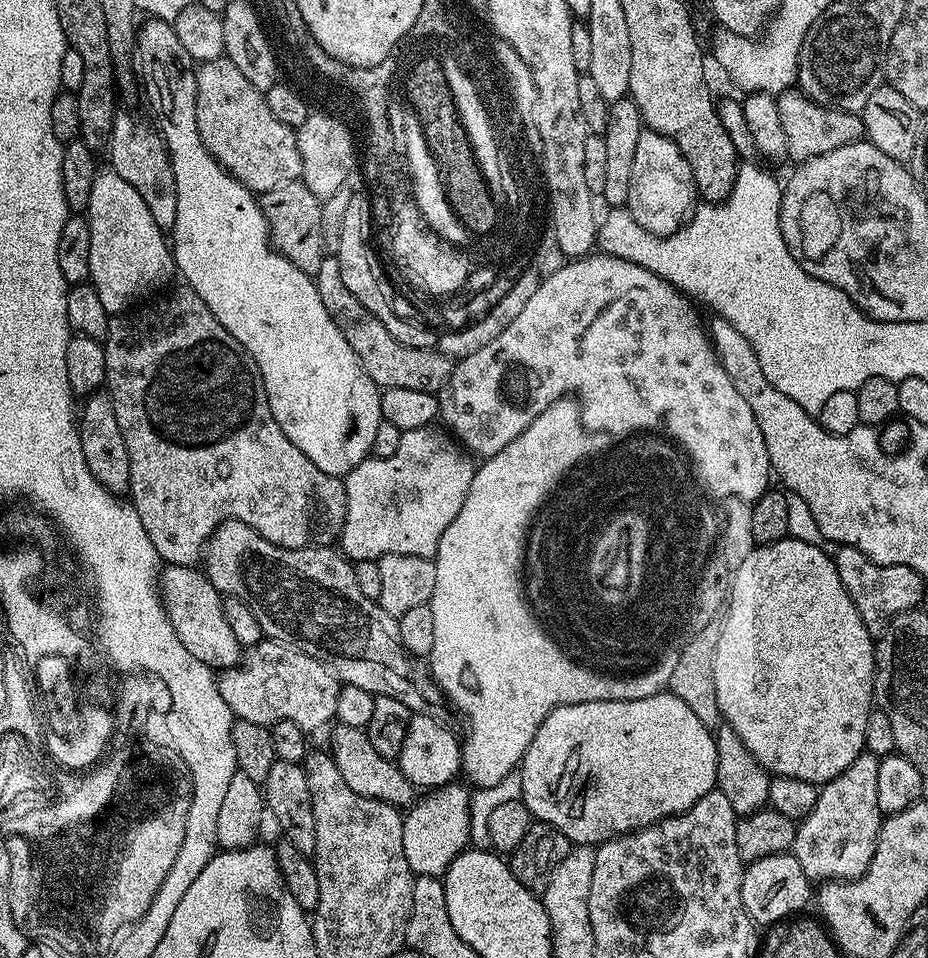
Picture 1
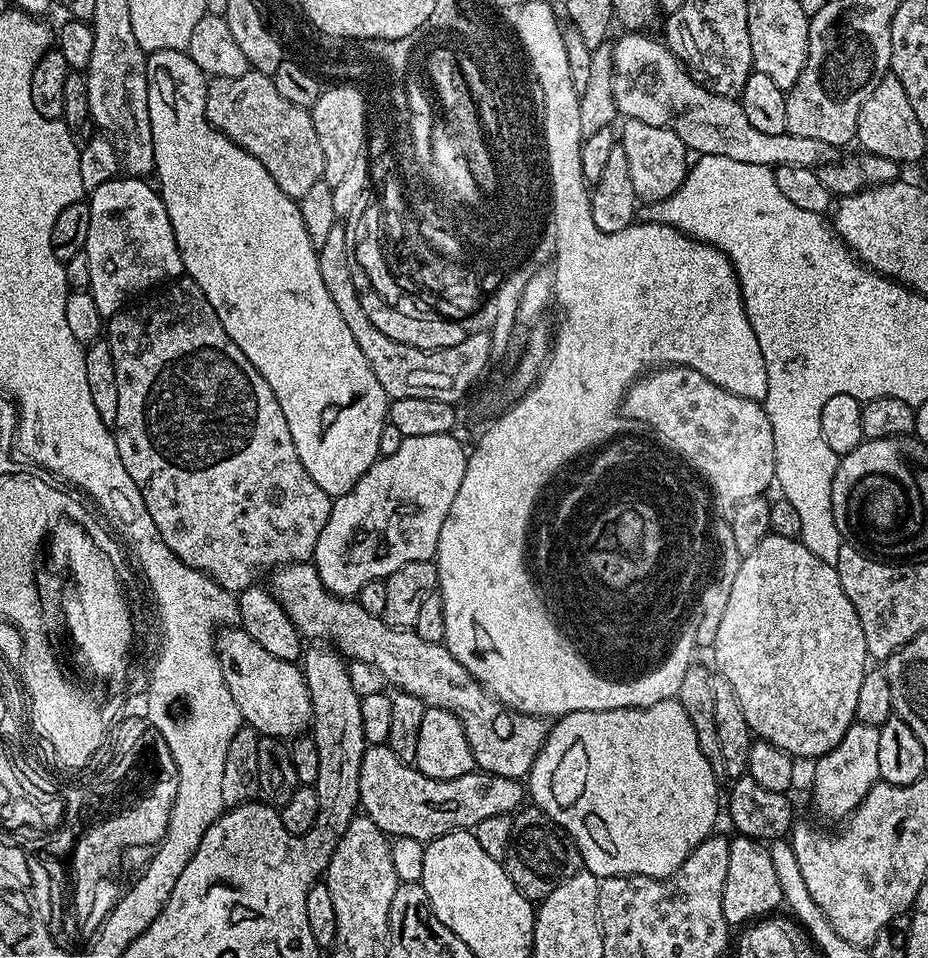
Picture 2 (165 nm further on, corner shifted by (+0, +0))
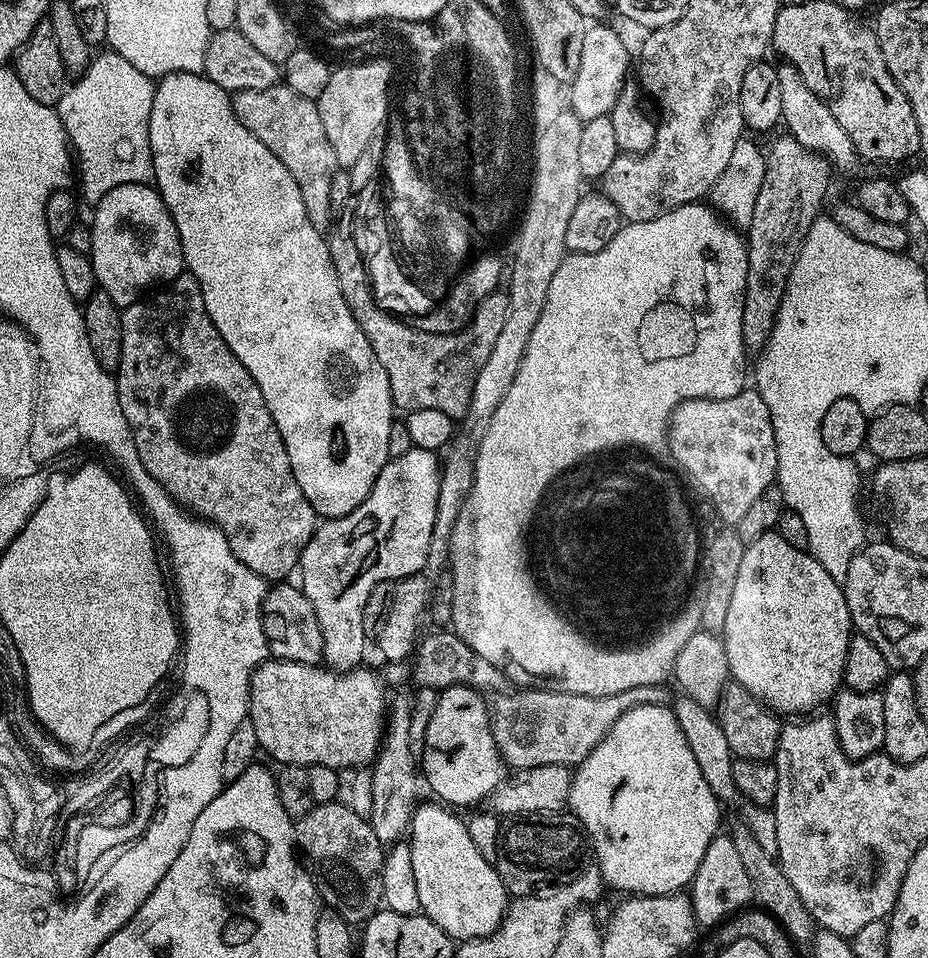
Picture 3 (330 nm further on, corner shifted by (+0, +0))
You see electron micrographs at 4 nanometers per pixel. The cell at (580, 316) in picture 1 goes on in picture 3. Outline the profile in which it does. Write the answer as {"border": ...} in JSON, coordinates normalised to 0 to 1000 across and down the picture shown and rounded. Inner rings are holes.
{"border":[[[803,407],[791,411],[791,415],[782,415],[781,418],[740,418],[735,420],[722,434],[720,465],[723,477],[731,483],[731,489],[734,483],[732,492],[734,494],[741,493],[742,499],[763,517],[764,524],[772,529],[770,538],[782,547],[796,548],[800,537],[804,537],[804,531],[818,520],[821,511],[833,508],[836,501],[836,458],[834,457],[834,445],[830,441],[830,428],[825,428],[825,420],[821,420],[821,415],[814,407]]]}

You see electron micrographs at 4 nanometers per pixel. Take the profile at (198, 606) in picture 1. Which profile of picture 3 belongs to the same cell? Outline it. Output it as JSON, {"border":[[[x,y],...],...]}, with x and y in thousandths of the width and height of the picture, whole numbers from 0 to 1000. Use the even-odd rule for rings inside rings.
{"border":[[[296,687],[286,689],[272,701],[272,711],[267,713],[266,751],[274,758],[274,766],[278,766],[281,782],[286,786],[289,784],[298,793],[298,799],[320,797],[330,803],[334,800],[391,803],[405,792],[416,761],[415,711],[409,711],[395,695],[366,701],[357,701],[349,696]]]}

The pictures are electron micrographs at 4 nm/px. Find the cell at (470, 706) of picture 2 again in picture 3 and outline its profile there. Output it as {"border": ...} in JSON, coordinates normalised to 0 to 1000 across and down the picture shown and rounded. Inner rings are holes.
{"border":[[[688,716],[683,720],[670,720],[670,724],[653,724],[652,727],[633,727],[631,724],[610,724],[609,722],[589,722],[587,718],[572,720],[548,720],[529,728],[526,735],[526,757],[530,760],[532,775],[537,779],[539,789],[548,803],[574,802],[575,800],[597,800],[611,797],[620,800],[634,790],[636,783],[653,770],[653,766],[675,745],[677,741],[693,735],[719,736],[719,717]]]}

